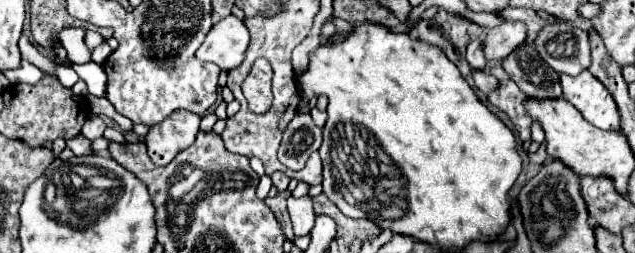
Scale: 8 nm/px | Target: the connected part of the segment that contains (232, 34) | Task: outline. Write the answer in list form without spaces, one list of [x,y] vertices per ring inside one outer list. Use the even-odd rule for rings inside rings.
[[[235,16],[219,20],[207,34],[205,42],[197,50],[197,58],[203,62],[213,62],[221,70],[231,70],[241,64],[245,50],[249,46],[249,30]]]

